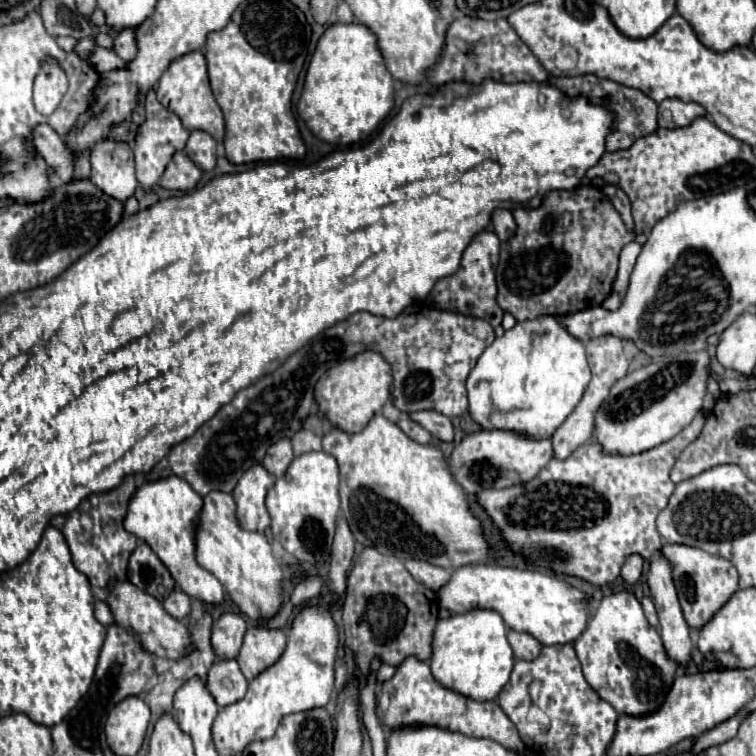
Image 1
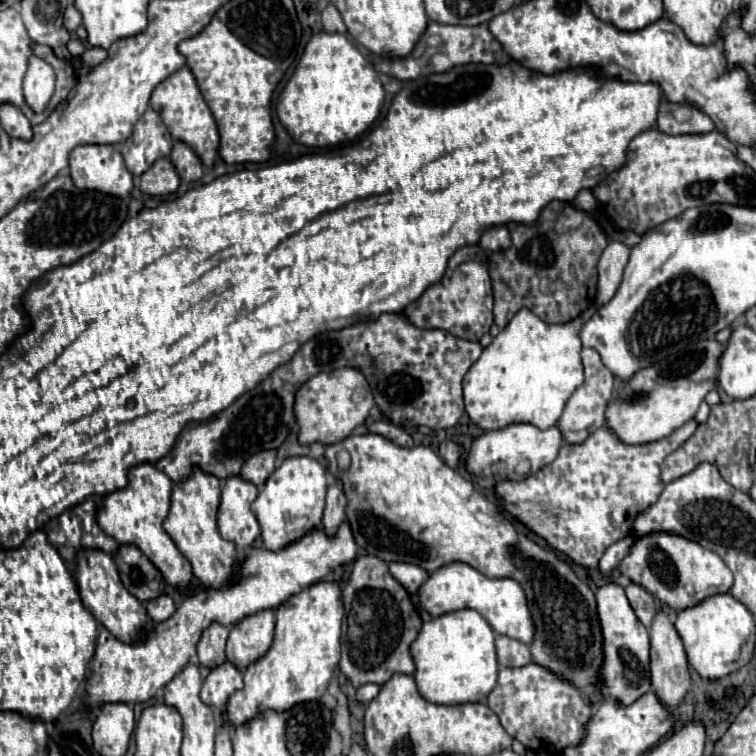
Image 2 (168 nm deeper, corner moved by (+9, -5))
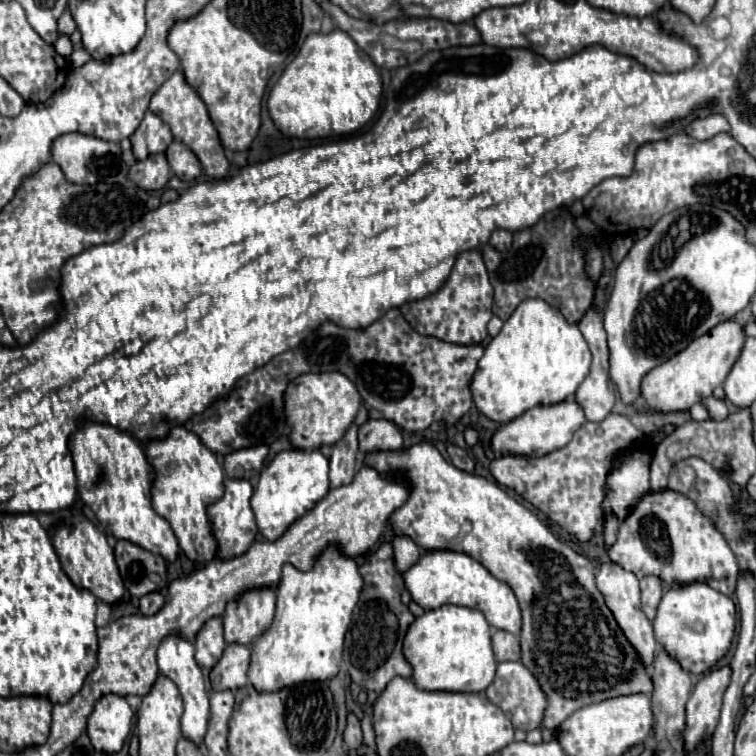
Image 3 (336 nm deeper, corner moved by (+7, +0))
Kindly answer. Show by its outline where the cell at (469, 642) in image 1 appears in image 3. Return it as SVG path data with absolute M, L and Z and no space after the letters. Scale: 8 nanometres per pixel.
M443 604L423 612L409 626L403 640L403 656L413 668L413 682L419 690L481 692L495 676L491 628L477 608Z

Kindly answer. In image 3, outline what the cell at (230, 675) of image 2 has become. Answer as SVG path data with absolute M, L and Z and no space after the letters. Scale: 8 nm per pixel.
M227 644L221 660L211 670L213 690L237 690L247 684L251 650L243 644Z

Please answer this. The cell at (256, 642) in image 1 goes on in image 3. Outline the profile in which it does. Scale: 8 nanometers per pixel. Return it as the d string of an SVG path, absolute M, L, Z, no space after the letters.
M251 588L237 600L231 600L223 612L225 640L237 644L251 644L265 632L265 626L273 622L275 614L275 590Z

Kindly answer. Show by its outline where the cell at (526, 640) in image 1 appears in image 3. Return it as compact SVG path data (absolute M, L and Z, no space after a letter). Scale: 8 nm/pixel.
M493 630L491 632L491 642L493 642L493 652L497 662L507 662L507 660L519 660L521 658L521 648L519 648L519 636L505 632L505 630Z

